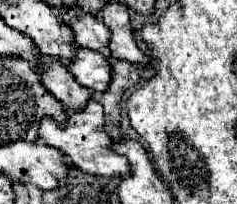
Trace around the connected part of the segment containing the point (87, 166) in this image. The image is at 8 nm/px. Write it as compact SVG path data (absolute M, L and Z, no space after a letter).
M91 99L83 111L69 113L67 117L69 117L69 121L67 121L65 127L57 127L57 123L53 123L53 119L49 119L49 117L43 119L41 127L39 127L39 141L59 149L65 155L69 155L73 165L77 169L89 173L89 175L127 177L131 173L129 161L111 149L113 141L111 141L111 137L105 131L105 117L103 117L101 103Z

